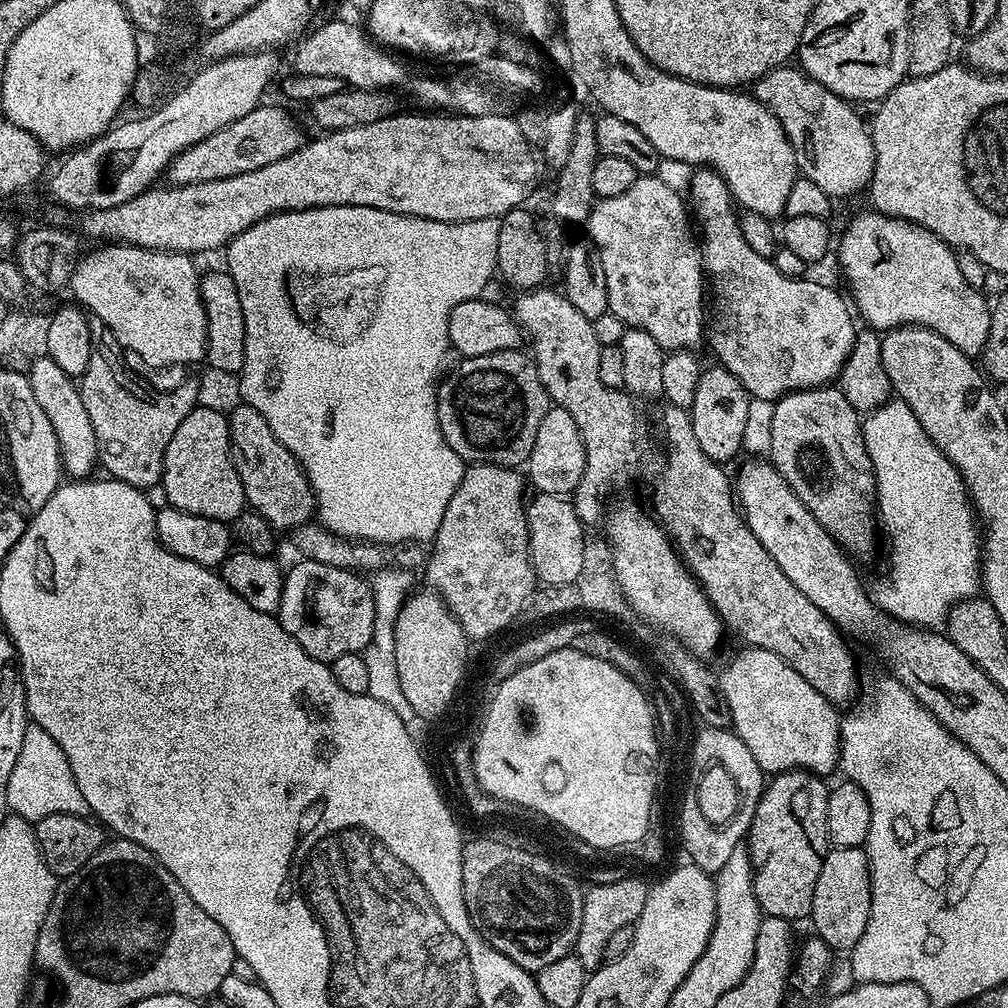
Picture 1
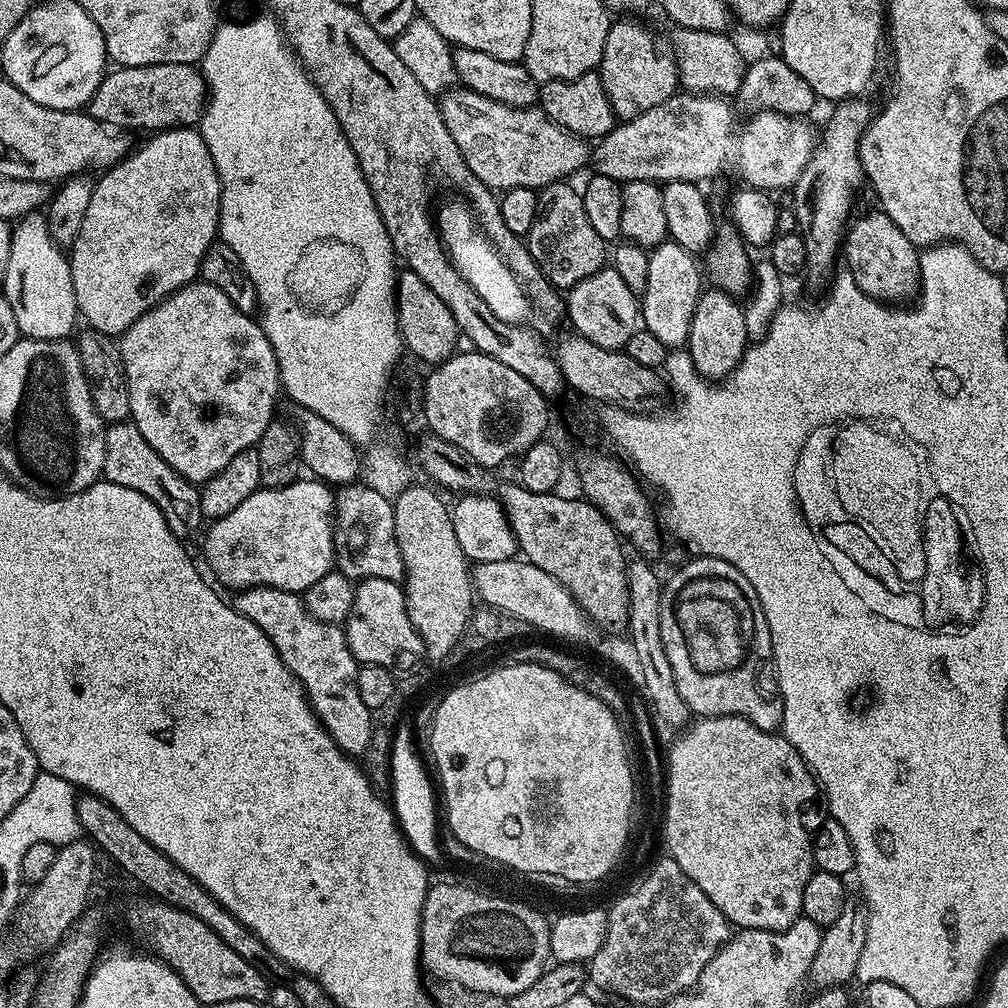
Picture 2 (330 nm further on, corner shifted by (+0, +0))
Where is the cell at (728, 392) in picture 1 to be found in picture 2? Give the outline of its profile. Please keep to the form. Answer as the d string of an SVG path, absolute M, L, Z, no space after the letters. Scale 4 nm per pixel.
M709 287L701 291L696 300L696 309L694 318L690 322L690 334L686 345L686 351L690 354L698 374L713 382L723 380L736 369L749 343L744 310L738 303L737 297L723 292L720 288Z

